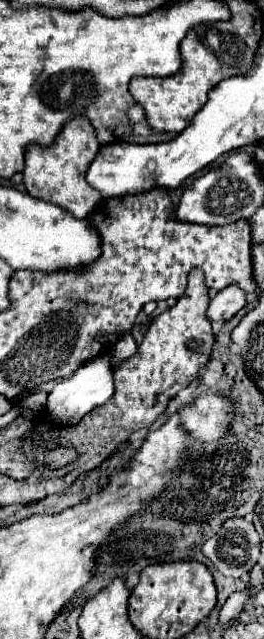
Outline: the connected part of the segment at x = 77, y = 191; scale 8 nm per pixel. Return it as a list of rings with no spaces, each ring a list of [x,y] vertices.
[[[74,118],[70,120],[62,132],[58,134],[56,142],[52,146],[28,146],[26,148],[26,168],[24,168],[24,186],[30,196],[52,202],[74,214],[74,218],[86,218],[96,202],[100,200],[98,190],[94,190],[86,182],[86,170],[90,162],[98,154],[98,140],[94,134],[94,128],[88,120],[84,118]]]

